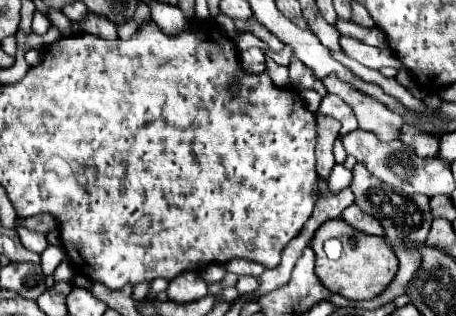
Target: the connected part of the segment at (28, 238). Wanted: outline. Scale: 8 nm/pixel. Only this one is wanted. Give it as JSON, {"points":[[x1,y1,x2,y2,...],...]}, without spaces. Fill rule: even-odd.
{"points":[[22,225,16,227,18,229,18,235,22,244,30,251,34,253,42,253,46,247,48,247,48,241,46,241,46,234,30,231,30,229,24,229]]}

